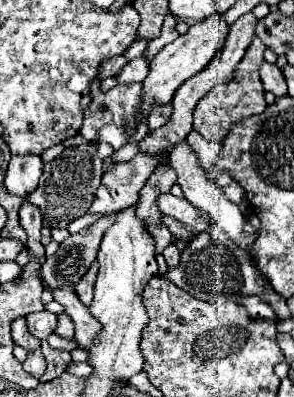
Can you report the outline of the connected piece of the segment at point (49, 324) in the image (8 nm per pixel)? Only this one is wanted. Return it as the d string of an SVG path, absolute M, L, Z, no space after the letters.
M48 310L28 314L26 318L28 318L28 330L40 340L46 340L54 332L54 328L58 326L58 314L52 314Z

